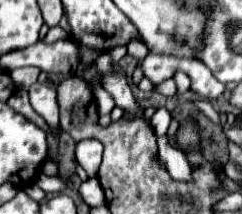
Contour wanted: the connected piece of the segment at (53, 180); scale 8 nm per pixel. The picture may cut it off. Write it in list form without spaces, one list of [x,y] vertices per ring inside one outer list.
[[[38,174],[36,184],[48,192],[48,194],[58,194],[62,190],[66,190],[66,182],[60,176],[46,176],[46,174]]]

